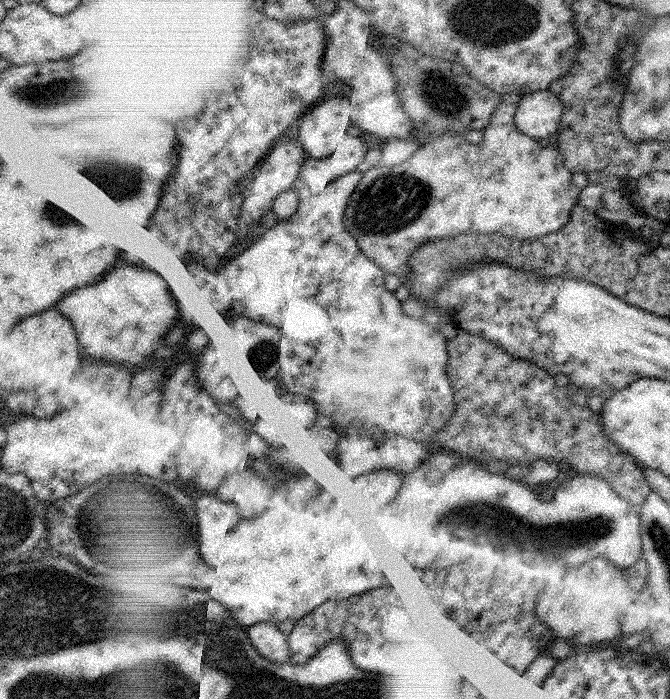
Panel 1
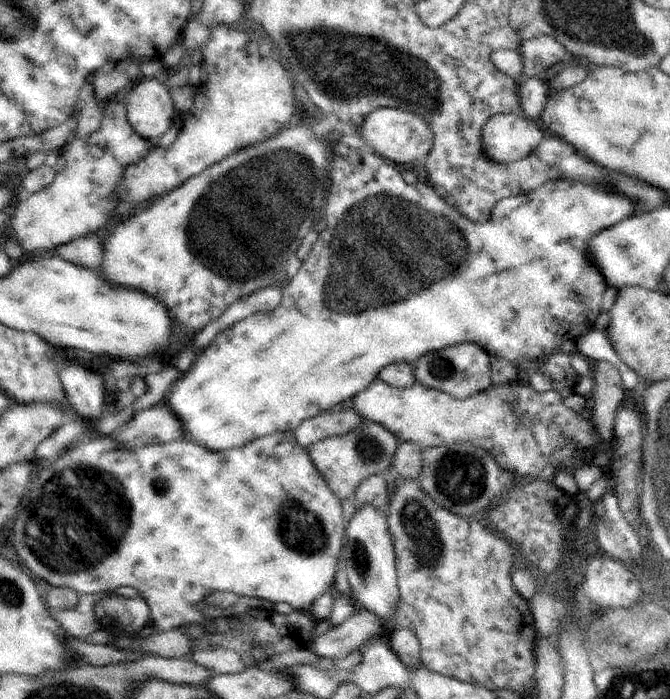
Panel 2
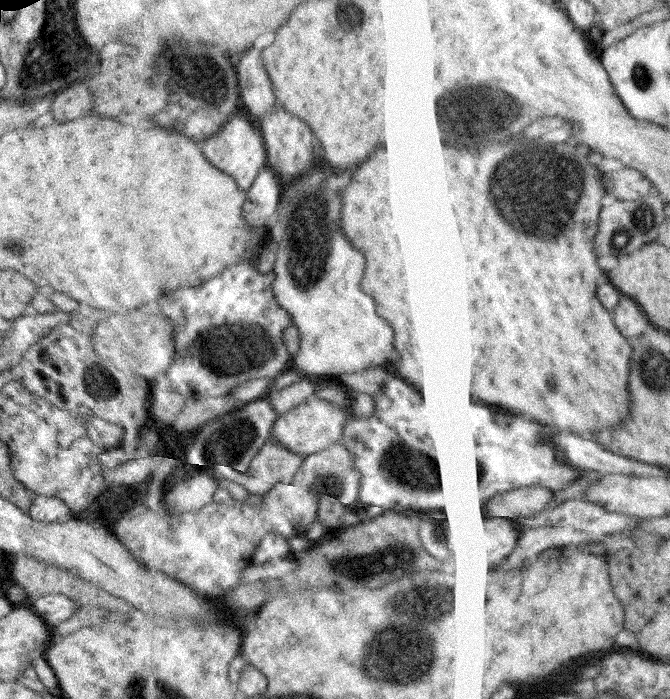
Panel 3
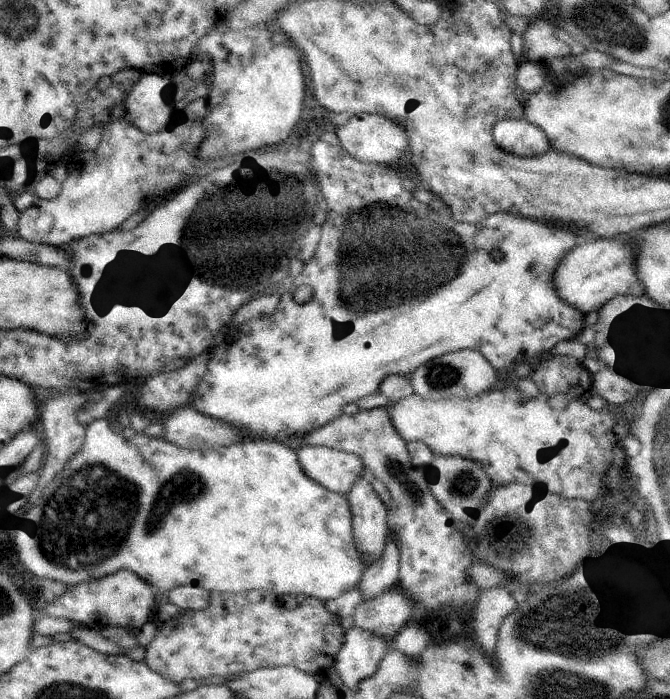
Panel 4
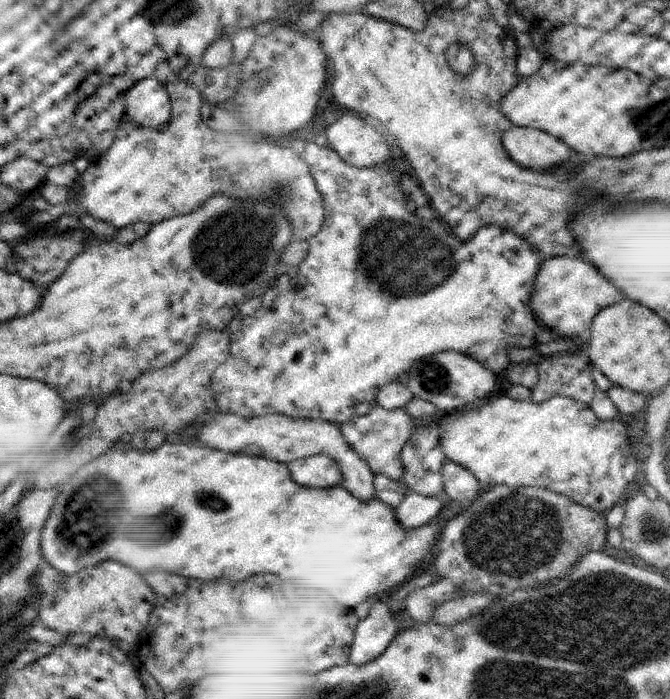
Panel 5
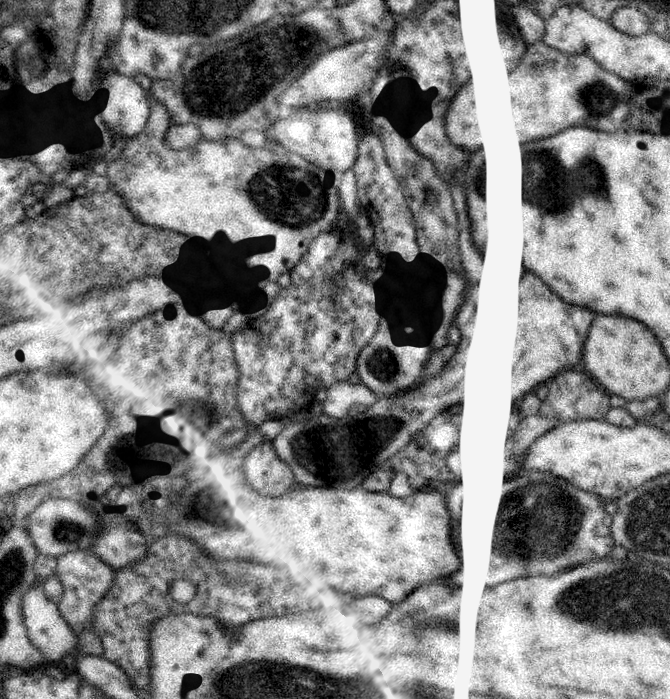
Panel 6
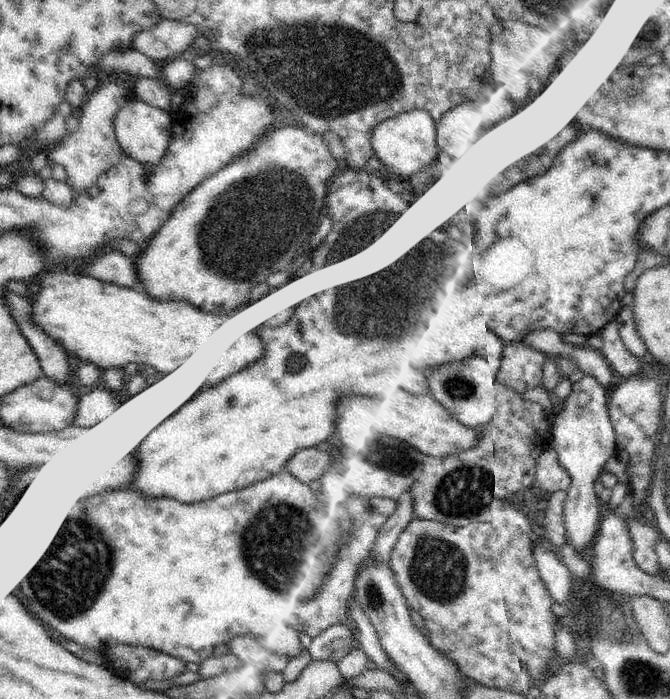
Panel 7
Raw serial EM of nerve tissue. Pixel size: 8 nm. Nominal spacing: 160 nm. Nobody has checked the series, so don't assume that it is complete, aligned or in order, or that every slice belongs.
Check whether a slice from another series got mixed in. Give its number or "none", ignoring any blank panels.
3

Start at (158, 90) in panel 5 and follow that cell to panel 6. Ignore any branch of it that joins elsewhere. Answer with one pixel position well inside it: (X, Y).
(125, 106)

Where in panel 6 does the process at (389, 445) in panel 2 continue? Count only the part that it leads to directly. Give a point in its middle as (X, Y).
(268, 474)

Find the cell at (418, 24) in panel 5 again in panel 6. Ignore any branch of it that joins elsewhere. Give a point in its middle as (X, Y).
(236, 86)

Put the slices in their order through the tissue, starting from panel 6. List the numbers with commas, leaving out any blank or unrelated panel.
6, 1, 5, 4, 2, 7

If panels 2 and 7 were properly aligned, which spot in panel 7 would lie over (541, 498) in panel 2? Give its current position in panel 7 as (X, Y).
(554, 487)

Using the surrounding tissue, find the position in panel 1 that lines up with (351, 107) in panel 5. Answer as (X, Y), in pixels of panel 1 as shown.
(330, 92)

